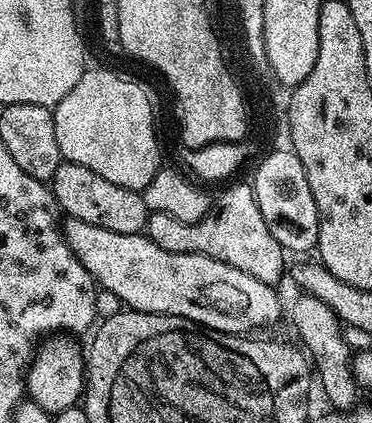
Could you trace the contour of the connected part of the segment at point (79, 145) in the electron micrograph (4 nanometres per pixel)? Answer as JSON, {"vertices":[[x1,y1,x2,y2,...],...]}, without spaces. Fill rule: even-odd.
{"vertices":[[89,67,52,110,55,140,65,161,79,163,79,167,87,167,87,171,95,171,95,175,103,175,103,179,119,183,119,187,138,191,155,179,162,164,161,153,157,150,153,105,139,82,128,81,109,69]]}

